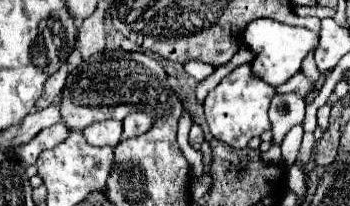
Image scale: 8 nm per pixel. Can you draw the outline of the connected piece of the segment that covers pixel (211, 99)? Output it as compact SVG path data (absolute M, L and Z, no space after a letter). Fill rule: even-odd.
M250 65L236 67L230 75L226 75L218 83L216 89L208 93L204 101L206 121L210 125L214 139L234 149L244 149L252 137L268 131L270 129L268 107L270 107L270 99L274 97L274 91L276 89L270 87L268 83L262 83L262 79L254 79L254 75L250 75Z

